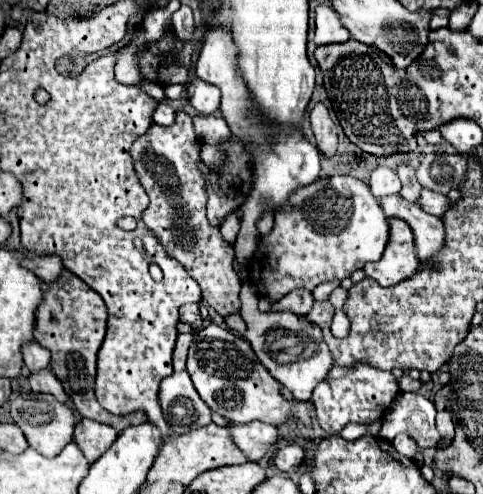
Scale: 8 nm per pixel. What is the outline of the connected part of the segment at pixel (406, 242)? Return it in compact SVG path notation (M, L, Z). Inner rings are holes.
M390 218L390 240L378 262L368 262L364 266L366 276L374 278L380 286L394 286L402 280L412 278L420 268L416 254L414 234L408 222L400 218Z

